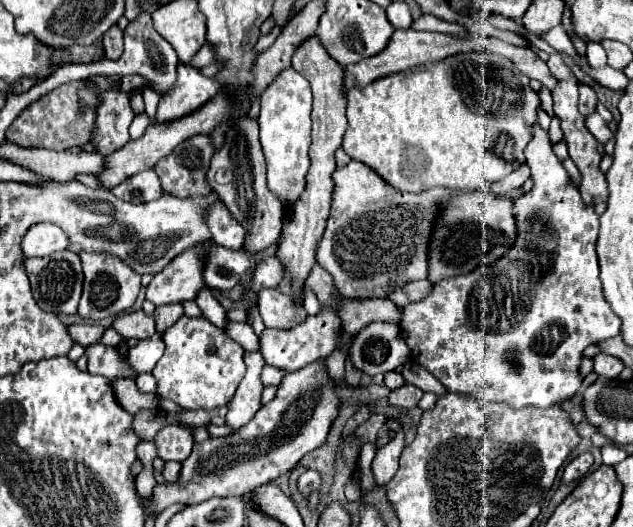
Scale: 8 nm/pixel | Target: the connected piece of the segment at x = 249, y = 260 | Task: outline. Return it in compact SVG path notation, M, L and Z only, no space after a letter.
M279 240L267 250L249 254L243 246L239 250L227 250L225 246L213 244L211 258L207 258L207 266L203 266L203 280L207 282L209 288L229 290L235 286L235 282L239 282L239 278L245 272L257 268L259 262L275 256L277 246L279 246Z

